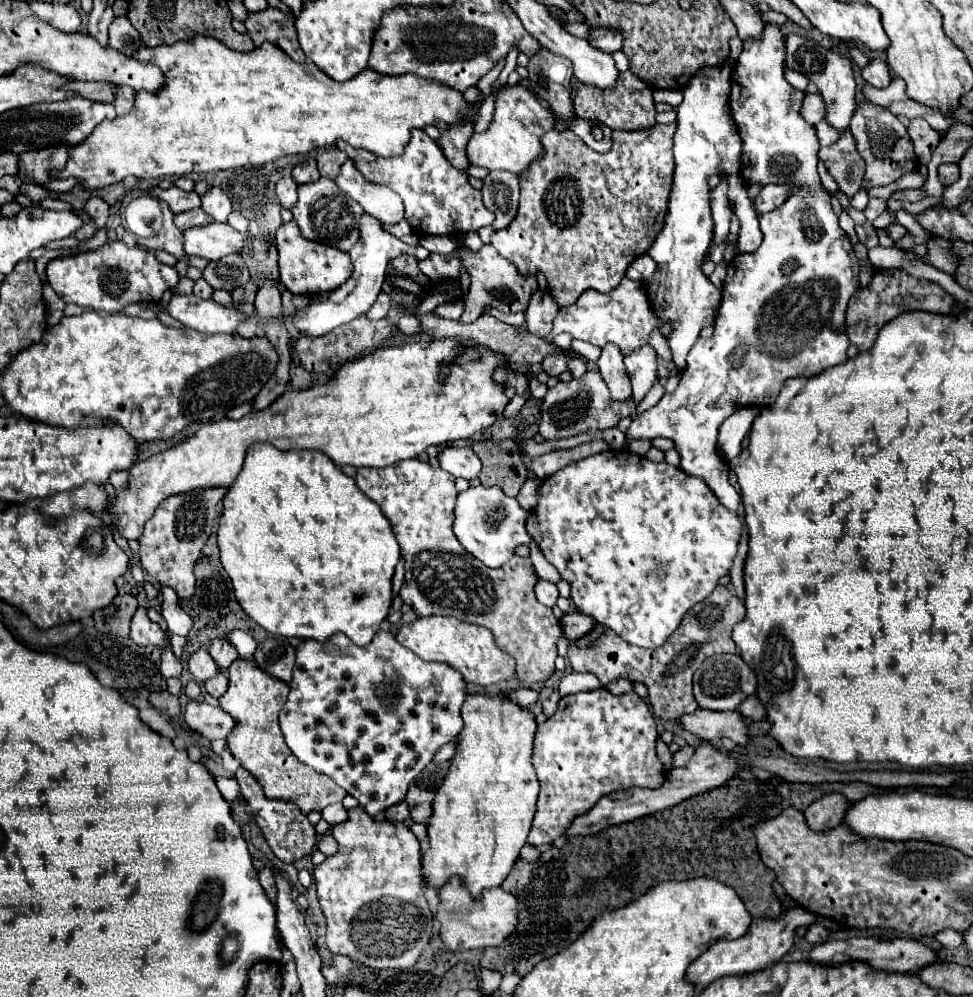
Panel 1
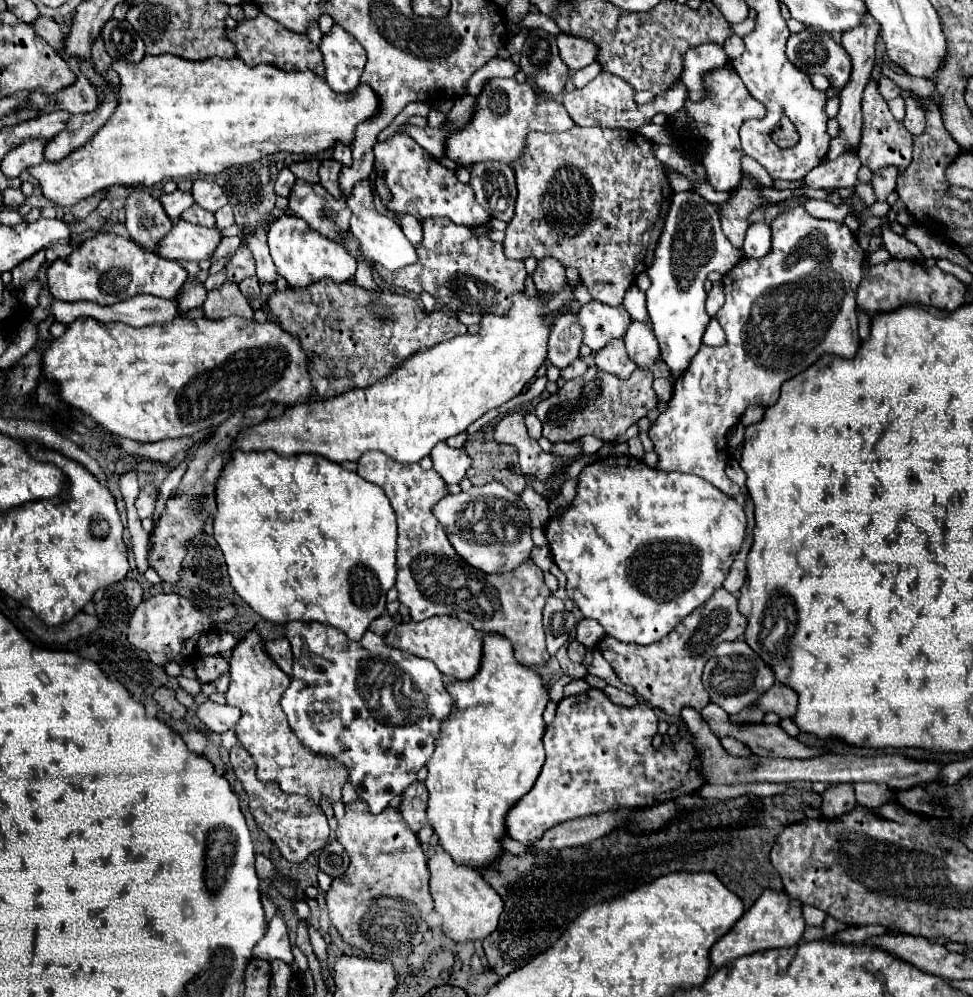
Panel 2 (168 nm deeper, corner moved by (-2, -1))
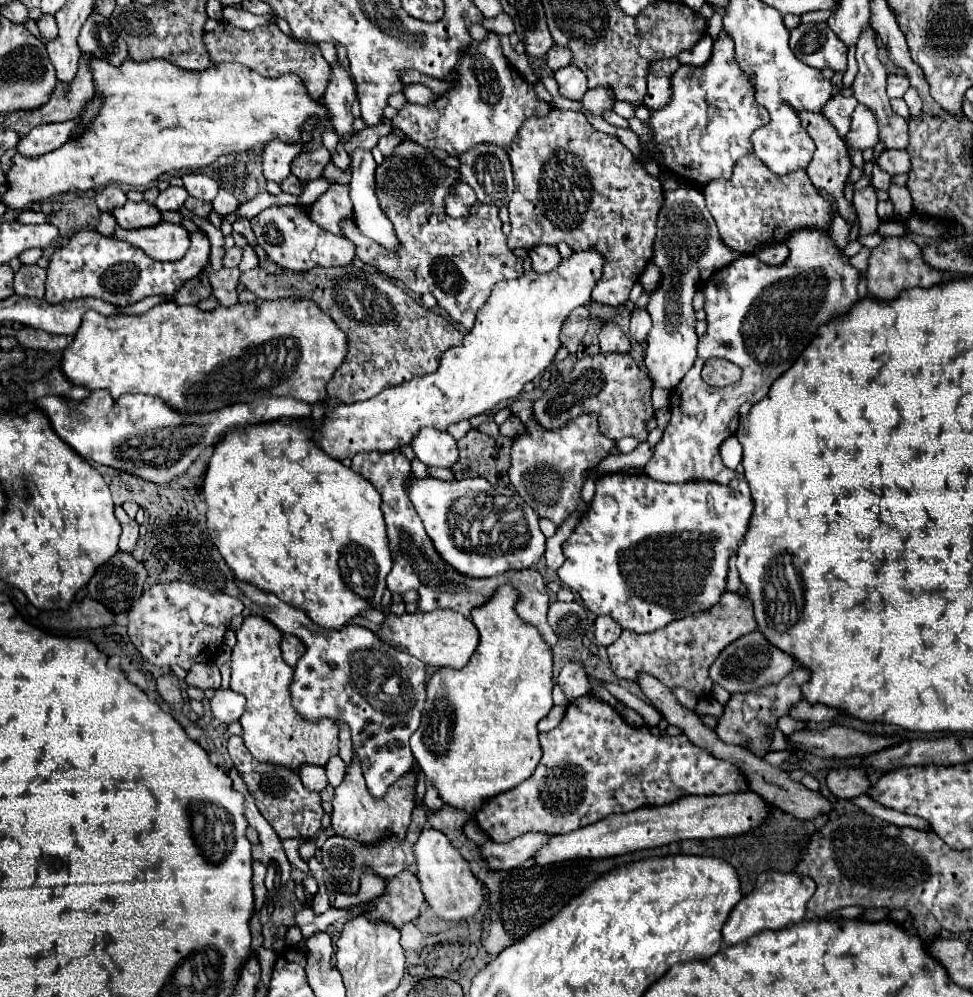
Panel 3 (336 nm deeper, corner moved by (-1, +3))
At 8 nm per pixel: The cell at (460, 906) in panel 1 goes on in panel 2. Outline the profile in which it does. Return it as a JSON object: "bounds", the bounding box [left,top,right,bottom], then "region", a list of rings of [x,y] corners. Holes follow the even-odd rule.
{"bounds":[428,846,502,942],"region":[[[436,846],[436,856],[428,862],[430,868],[430,894],[434,898],[434,908],[442,916],[442,930],[448,938],[456,942],[476,942],[488,938],[498,928],[498,918],[502,914],[502,898],[494,892],[488,882],[472,868],[458,866],[454,860]]]}

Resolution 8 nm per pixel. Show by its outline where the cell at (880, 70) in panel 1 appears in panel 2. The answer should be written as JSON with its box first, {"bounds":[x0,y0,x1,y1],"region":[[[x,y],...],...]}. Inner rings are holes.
{"bounds":[878,78,900,100],"region":[[[878,78],[878,92],[886,98],[886,100],[892,100],[892,98],[896,98],[896,96],[900,96],[900,86],[896,86],[890,78]]]}

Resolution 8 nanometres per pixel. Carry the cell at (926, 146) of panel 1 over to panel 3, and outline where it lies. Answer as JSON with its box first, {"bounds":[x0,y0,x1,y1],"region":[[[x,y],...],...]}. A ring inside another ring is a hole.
{"bounds":[903,88,921,116],"region":[[[909,88],[909,90],[905,92],[903,100],[907,102],[907,106],[909,106],[909,110],[911,110],[911,116],[919,116],[919,114],[921,114],[921,98],[919,98],[917,90]]]}

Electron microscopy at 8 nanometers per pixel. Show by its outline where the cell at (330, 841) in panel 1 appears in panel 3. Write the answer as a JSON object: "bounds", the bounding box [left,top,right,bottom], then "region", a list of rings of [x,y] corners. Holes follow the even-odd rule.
{"bounds":[321,774,427,894],"region":[[[419,774],[417,776],[419,782],[417,782],[417,800],[419,800],[419,806],[417,810],[413,812],[411,816],[411,824],[409,824],[409,830],[405,834],[405,840],[397,840],[397,838],[387,838],[383,844],[371,844],[371,846],[363,846],[361,842],[351,842],[351,838],[341,838],[341,836],[333,836],[329,838],[323,848],[321,848],[321,862],[323,862],[323,868],[325,868],[325,876],[327,876],[327,882],[333,884],[333,888],[337,892],[343,892],[343,894],[355,894],[359,890],[359,880],[361,880],[361,872],[375,872],[377,876],[381,878],[393,878],[397,874],[401,874],[405,868],[411,868],[415,864],[415,856],[413,856],[413,844],[417,842],[419,838],[419,832],[423,830],[427,818],[425,818],[425,808],[423,808],[423,794],[425,794],[425,778]]]}

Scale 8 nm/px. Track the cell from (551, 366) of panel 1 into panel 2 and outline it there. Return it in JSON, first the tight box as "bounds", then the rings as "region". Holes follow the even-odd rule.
{"bounds":[548,302,582,368],"region":[[[578,302],[570,306],[556,322],[548,340],[548,362],[556,368],[566,368],[572,360],[578,358],[578,350],[582,346],[582,330],[576,324]]]}

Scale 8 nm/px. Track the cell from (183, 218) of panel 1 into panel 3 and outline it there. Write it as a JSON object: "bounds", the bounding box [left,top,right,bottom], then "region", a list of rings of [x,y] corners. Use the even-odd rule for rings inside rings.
{"bounds":[185,198,211,218],"region":[[[187,198],[185,200],[185,208],[187,210],[191,210],[195,216],[201,216],[201,218],[207,218],[209,216],[209,212],[211,212],[211,202],[201,202],[201,200],[197,200],[197,198]]]}

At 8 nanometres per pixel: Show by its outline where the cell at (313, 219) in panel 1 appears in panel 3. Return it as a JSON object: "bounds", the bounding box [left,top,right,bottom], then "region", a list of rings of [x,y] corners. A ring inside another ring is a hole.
{"bounds":[279,174,303,196],"region":[[[289,174],[289,178],[285,178],[285,182],[281,182],[279,186],[281,186],[281,190],[283,190],[283,192],[295,194],[295,196],[299,196],[299,194],[303,192],[303,190],[301,190],[301,186],[299,186],[299,180],[297,180],[293,174]]]}

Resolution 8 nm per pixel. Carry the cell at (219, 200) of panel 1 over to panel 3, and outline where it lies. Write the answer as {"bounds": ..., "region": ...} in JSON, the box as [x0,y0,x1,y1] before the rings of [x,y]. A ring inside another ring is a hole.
{"bounds":[183,172,219,202],"region":[[[193,172],[193,174],[185,174],[185,176],[183,176],[183,188],[185,188],[193,198],[211,202],[211,200],[217,196],[219,184],[217,184],[211,176],[207,176],[207,174]]]}

